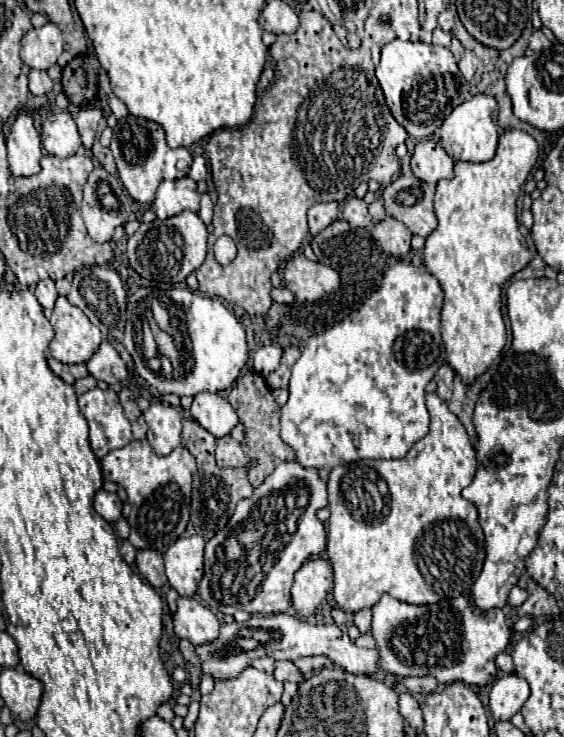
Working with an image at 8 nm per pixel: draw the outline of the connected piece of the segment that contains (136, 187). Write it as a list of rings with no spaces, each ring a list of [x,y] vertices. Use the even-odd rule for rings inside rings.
[[[125,116],[113,128],[111,152],[119,170],[119,178],[127,188],[129,196],[141,204],[151,204],[155,200],[155,192],[161,180],[177,180],[187,176],[191,166],[191,152],[187,148],[171,150],[165,142],[165,132],[157,122]]]

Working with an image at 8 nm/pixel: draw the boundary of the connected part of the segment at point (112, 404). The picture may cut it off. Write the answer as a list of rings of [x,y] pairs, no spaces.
[[[93,388],[79,396],[79,410],[89,424],[89,442],[95,456],[101,460],[107,452],[123,448],[133,440],[131,424],[123,414],[115,390]]]

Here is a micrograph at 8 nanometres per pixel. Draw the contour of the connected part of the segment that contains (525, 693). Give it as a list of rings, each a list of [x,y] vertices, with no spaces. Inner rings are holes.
[[[507,674],[499,678],[489,694],[489,708],[495,720],[511,720],[527,702],[529,698],[529,684],[527,680]]]

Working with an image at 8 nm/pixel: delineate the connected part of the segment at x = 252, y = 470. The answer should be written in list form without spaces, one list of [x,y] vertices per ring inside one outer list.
[[[243,372],[233,390],[227,396],[229,404],[235,408],[239,422],[245,426],[245,436],[247,436],[247,444],[241,446],[241,454],[215,454],[217,456],[217,464],[219,466],[249,466],[249,482],[253,486],[259,486],[263,482],[263,478],[267,474],[273,472],[273,468],[277,464],[281,464],[283,460],[293,460],[295,452],[289,444],[285,444],[279,436],[279,418],[281,418],[281,410],[275,404],[271,390],[267,388],[265,380],[261,374],[257,372]]]

